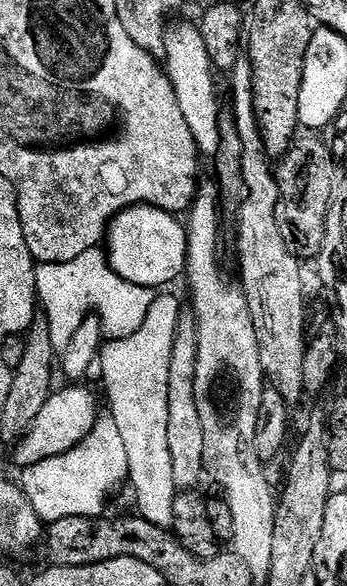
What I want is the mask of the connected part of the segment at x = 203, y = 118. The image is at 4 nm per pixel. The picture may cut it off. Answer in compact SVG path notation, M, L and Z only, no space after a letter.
M195 23L176 24L169 27L164 39L162 67L168 73L168 80L174 86L174 94L178 98L178 107L182 109L182 118L186 118L186 126L190 126L190 134L194 134L194 142L198 146L201 157L215 158L220 153L220 96L216 93L216 80L212 77L214 65L206 44L202 42L202 34Z

